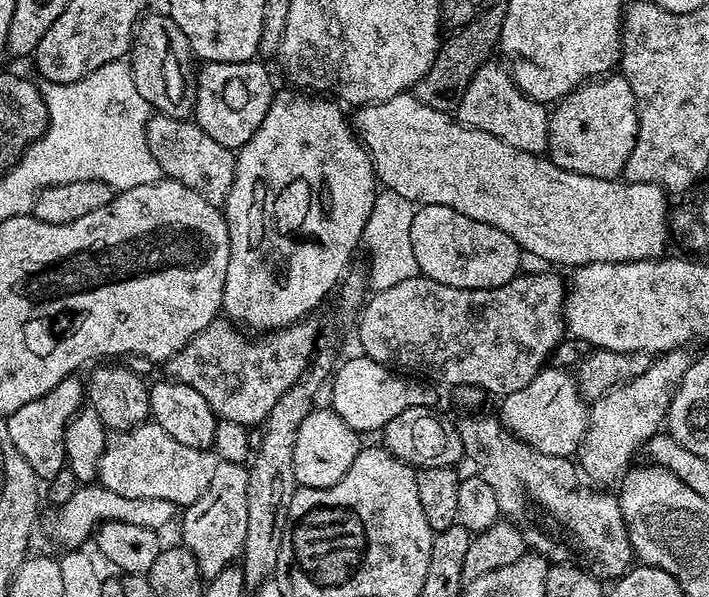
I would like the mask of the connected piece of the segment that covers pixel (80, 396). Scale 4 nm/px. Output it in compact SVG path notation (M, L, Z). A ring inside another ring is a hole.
M79 375L67 376L54 390L42 394L42 398L34 398L34 402L26 402L18 410L7 417L10 430L10 444L18 446L18 454L30 462L30 470L41 481L47 482L54 478L64 467L64 431L73 416L80 411L86 400L86 384Z

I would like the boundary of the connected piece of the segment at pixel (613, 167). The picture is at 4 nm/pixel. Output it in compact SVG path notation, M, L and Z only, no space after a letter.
M612 74L599 84L600 97L591 96L589 89L581 86L551 109L546 155L562 170L615 180L623 173L630 150L636 145L640 117L636 115L636 99L627 80Z

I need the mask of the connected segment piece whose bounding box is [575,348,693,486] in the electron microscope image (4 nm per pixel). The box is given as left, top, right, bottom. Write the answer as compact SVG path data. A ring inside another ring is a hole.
M675 348L672 352L657 355L646 374L619 384L614 390L600 396L596 399L600 408L591 405L588 429L582 438L580 449L576 451L575 459L578 461L579 471L593 485L615 485L633 463L632 455L639 448L641 451L649 438L665 427L672 395L676 393L676 387L693 362L693 357L687 356L688 354L685 349Z

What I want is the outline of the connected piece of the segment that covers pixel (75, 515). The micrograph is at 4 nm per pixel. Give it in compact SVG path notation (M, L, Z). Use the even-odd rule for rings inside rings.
M99 482L77 487L74 498L55 509L56 521L52 524L52 532L56 540L68 550L81 547L84 539L91 537L100 525L106 522L126 522L130 526L146 526L159 533L178 516L177 505L162 502L162 498L125 498L122 494L114 494L114 490L106 490Z

